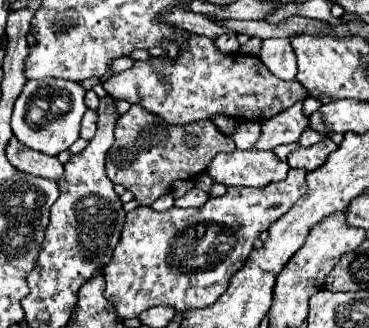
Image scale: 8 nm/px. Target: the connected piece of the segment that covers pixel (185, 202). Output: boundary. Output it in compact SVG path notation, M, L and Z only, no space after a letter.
M192 188L192 190L186 192L182 198L176 200L176 206L178 206L178 208L190 208L190 206L198 208L198 206L206 204L208 198L210 198L210 196L208 196L204 190L200 190L200 188Z

